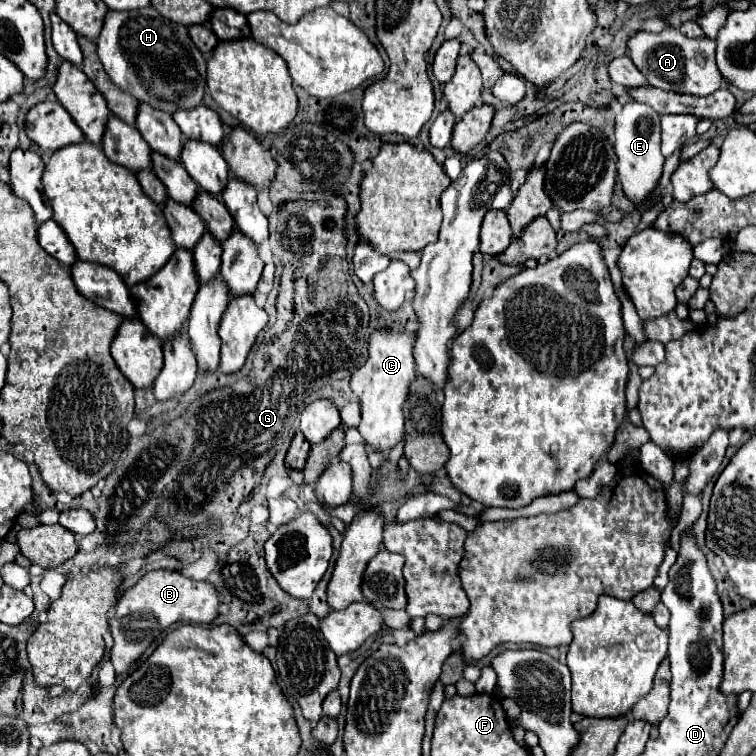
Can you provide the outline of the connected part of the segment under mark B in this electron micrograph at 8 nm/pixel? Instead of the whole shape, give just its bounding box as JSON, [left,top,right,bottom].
[110,569,218,675]

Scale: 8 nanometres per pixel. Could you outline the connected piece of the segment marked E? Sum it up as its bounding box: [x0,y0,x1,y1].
[616,103,664,209]

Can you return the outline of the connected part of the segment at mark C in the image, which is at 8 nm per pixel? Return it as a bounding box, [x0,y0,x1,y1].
[350,329,416,451]

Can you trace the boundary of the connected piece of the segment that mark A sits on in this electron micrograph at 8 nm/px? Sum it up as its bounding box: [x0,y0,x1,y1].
[628,27,724,95]

